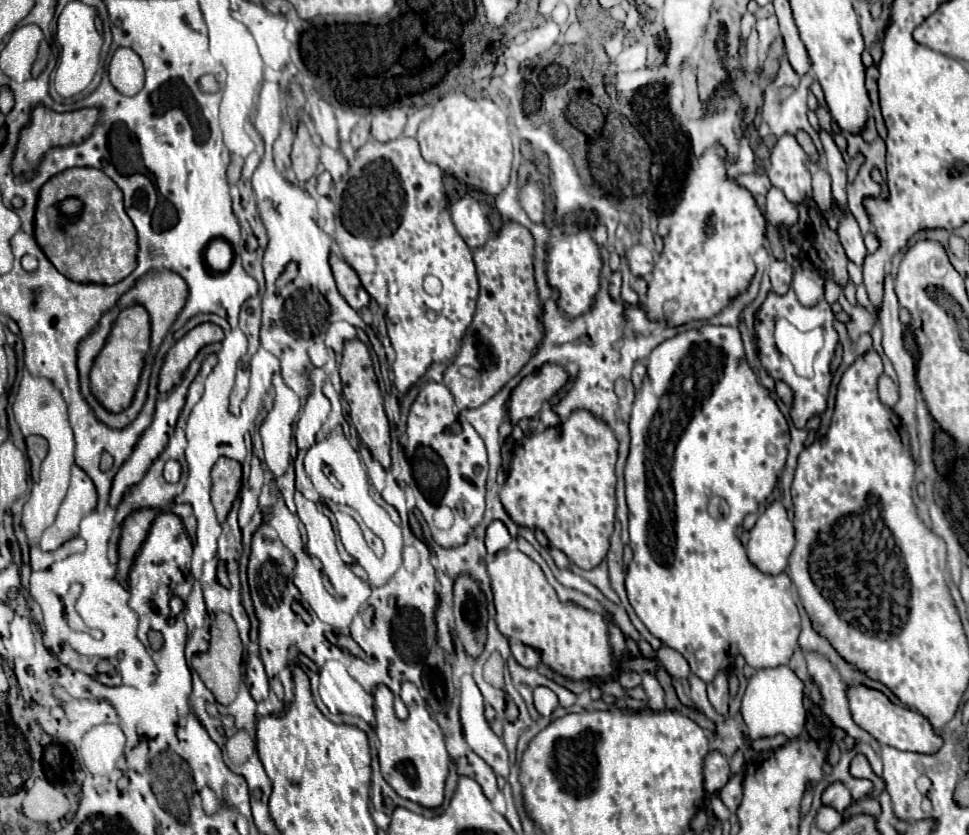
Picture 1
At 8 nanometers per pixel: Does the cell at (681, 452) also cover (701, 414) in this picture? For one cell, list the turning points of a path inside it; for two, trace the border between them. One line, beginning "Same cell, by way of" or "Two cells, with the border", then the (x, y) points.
Same cell, by way of (694, 433)

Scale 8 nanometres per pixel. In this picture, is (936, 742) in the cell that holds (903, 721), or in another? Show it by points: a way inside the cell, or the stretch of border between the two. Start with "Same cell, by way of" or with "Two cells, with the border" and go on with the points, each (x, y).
Same cell, by way of (918, 735)

